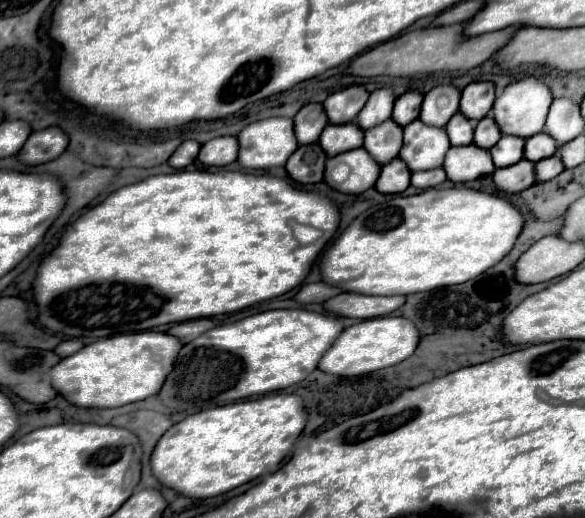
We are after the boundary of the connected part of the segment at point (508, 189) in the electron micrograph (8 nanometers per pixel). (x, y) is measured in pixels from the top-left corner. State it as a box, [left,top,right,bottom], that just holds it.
[494,159,536,193]

